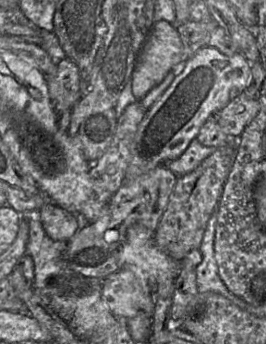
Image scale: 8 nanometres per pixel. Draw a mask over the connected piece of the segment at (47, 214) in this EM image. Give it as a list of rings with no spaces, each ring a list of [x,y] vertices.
[[[49,200],[38,211],[44,231],[54,241],[67,243],[78,230],[77,215]]]

